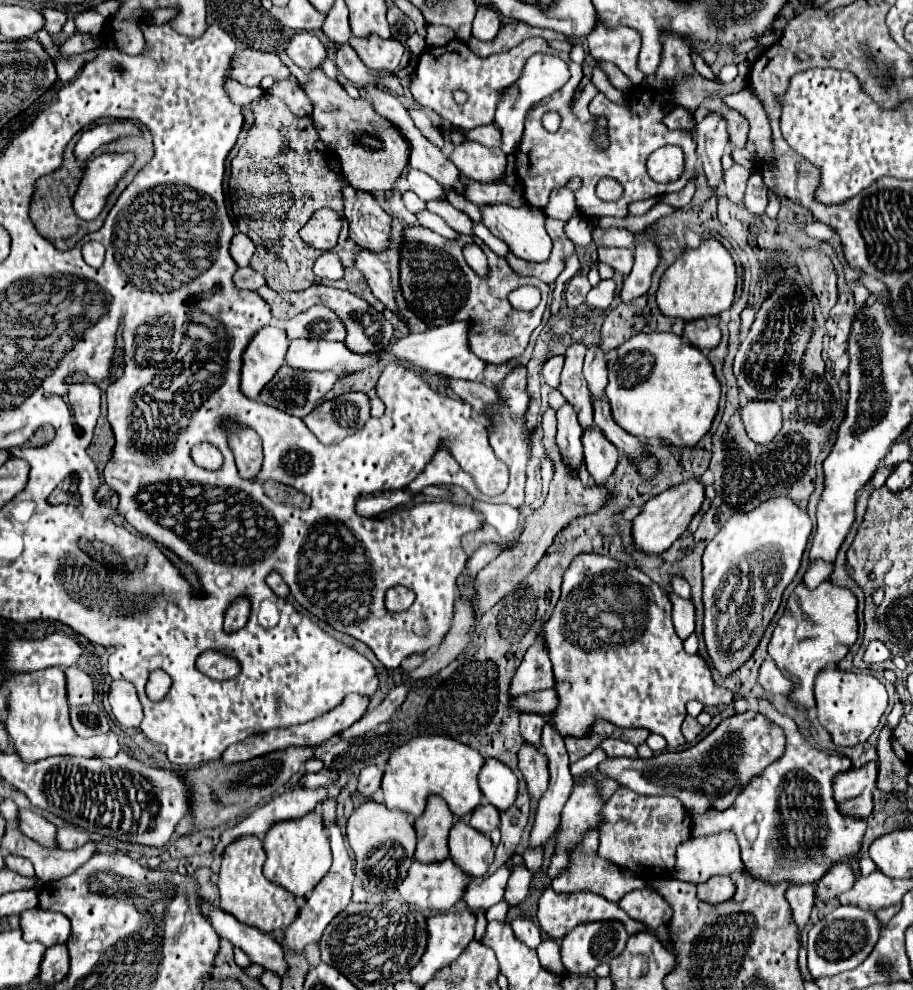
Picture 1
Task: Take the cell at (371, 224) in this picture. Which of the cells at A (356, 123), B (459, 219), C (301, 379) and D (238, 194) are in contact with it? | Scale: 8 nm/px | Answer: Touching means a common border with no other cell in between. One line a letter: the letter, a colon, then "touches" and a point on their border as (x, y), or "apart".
A: touches (365, 193)
B: apart
C: apart
D: touches (353, 240)

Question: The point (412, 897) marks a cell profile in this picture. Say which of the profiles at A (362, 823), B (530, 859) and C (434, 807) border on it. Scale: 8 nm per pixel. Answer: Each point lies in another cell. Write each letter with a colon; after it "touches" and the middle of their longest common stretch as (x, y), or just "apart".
A: touches (406, 875)
B: apart
C: touches (430, 863)

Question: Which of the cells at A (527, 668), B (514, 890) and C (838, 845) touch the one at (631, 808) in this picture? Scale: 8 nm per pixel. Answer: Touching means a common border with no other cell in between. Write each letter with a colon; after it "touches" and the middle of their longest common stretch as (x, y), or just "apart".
A: apart
B: apart
C: touches (691, 827)

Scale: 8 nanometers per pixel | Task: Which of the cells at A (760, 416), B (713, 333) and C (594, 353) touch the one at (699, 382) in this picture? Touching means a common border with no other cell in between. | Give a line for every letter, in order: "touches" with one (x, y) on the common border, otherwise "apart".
A: apart
B: touches (693, 345)
C: touches (607, 376)

